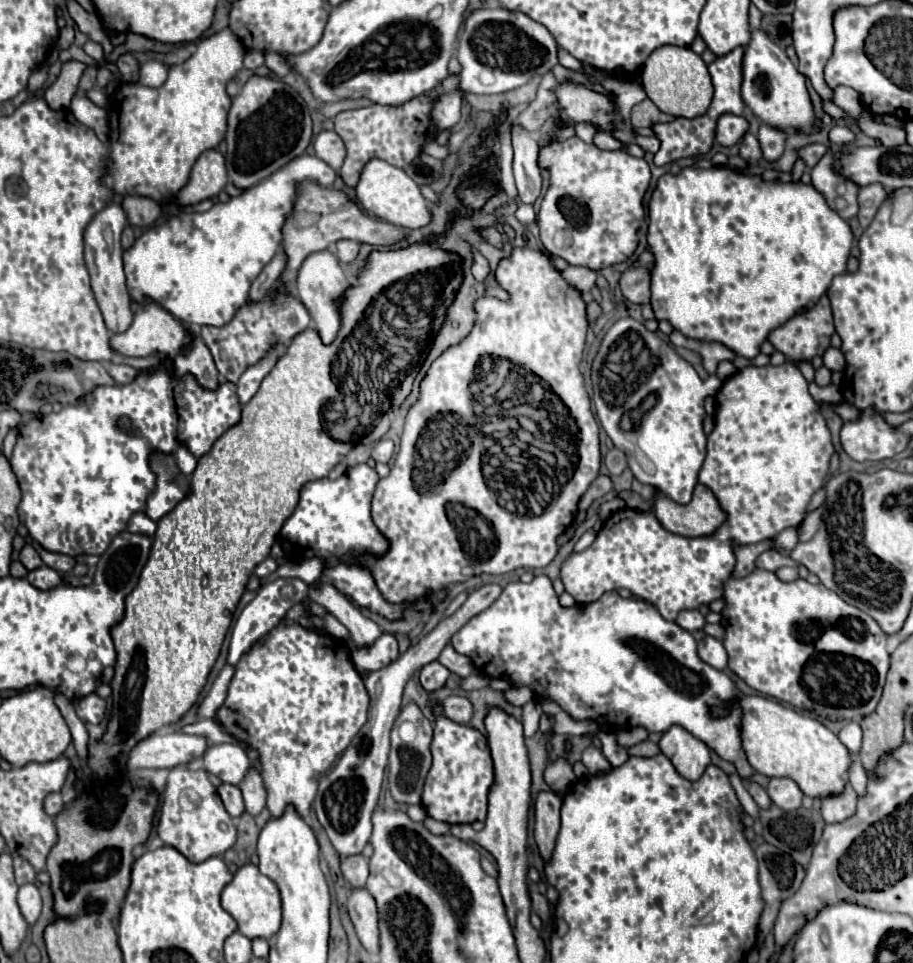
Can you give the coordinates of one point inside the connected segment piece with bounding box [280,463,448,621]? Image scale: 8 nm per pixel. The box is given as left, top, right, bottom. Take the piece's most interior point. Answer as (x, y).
(332, 521)

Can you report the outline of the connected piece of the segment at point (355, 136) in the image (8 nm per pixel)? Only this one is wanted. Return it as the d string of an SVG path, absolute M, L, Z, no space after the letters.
M450 75L434 91L420 95L418 99L412 99L410 103L404 103L402 107L370 105L370 107L338 113L334 119L334 131L340 135L340 139L346 145L346 157L340 167L340 177L344 179L344 183L348 187L356 187L362 167L374 157L380 157L396 167L410 165L412 159L420 153L420 147L424 145L424 141L434 135L434 125L430 121L430 111L432 111L434 99L440 93L454 91L456 87L458 87L458 75Z

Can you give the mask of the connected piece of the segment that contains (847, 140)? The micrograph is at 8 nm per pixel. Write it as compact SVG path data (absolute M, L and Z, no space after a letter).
M834 127L830 131L830 143L844 143L846 147L850 147L852 141L854 141L854 133L848 127Z

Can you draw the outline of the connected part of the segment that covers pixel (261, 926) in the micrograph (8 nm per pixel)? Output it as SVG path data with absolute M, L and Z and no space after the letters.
M252 863L240 867L234 875L234 879L224 887L222 891L222 907L236 919L238 931L246 935L248 939L270 939L278 929L282 921L282 909L280 909L280 893L272 879L260 873L260 869Z

